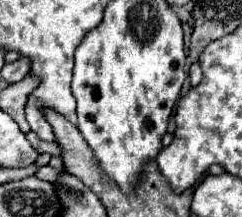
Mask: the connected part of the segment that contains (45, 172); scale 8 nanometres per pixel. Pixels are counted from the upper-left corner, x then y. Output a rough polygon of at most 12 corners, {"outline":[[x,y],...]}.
{"outline":[[46,165],[40,167],[35,176],[56,183],[64,169],[54,169]]}

